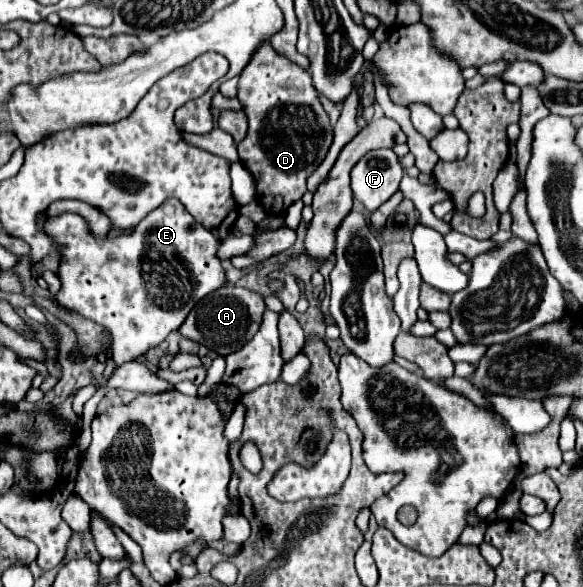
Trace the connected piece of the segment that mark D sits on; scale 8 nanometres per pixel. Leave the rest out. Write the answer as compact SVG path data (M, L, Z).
M270 41L266 45L258 45L258 53L250 59L250 65L240 73L238 83L238 99L242 103L242 111L248 117L248 133L238 143L238 155L242 165L252 173L256 183L256 199L266 211L266 215L280 217L292 203L300 201L306 193L306 179L314 173L314 169L326 157L332 145L332 125L330 119L318 99L318 91L312 85L312 77L300 65L286 61L280 53L274 53Z

